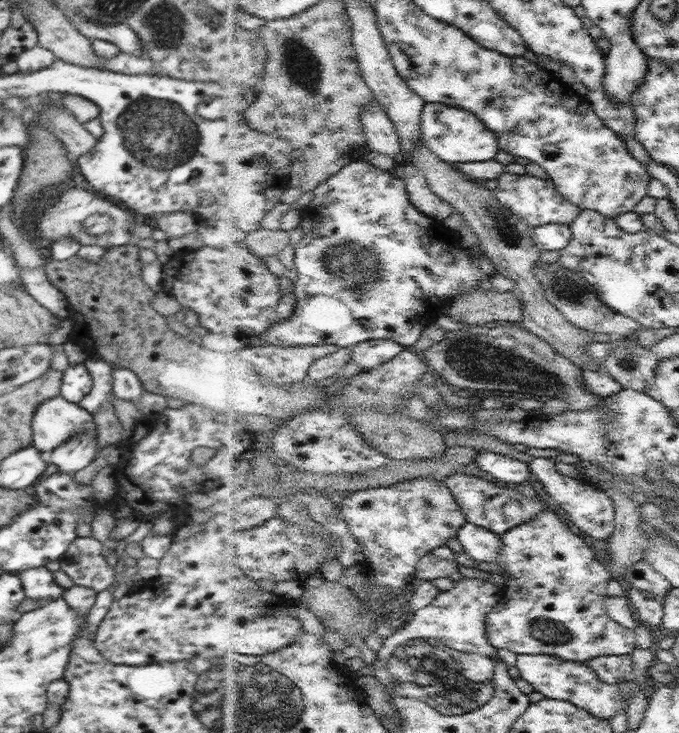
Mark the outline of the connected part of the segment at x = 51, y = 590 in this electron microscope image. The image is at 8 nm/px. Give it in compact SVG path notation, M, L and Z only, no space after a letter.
M45 567L20 571L17 576L20 577L26 598L30 600L41 600L41 605L44 605L54 599L63 598L65 589L56 584L53 573Z

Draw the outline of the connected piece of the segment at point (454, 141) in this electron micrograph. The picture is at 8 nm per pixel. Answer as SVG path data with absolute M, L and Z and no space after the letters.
M427 103L423 116L423 138L440 158L452 163L480 163L495 160L500 147L499 136L475 113L444 103Z

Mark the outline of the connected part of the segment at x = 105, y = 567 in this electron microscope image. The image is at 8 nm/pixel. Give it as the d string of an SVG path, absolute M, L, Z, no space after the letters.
M93 537L76 538L60 557L60 569L76 585L93 588L97 593L110 588L115 582L115 568L102 555L105 546Z

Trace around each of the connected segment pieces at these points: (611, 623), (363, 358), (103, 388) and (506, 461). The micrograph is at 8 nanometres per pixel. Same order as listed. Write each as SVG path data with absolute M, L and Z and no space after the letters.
M550 510L531 523L514 528L503 536L503 541L504 553L496 564L504 567L507 575L514 579L509 579L503 597L488 615L488 638L496 648L507 648L518 654L549 654L587 663L599 656L632 655L639 647L636 630L626 628L608 612L609 584L613 579L611 570L556 512Z
M394 339L369 340L355 346L352 361L362 368L362 372L370 372L394 360L406 349L406 346Z
M86 359L85 367L92 377L92 388L90 392L82 398L79 405L94 414L103 406L111 402L113 394L112 371L113 368L102 359Z
M480 451L476 456L477 464L484 472L506 483L524 484L532 478L531 463L523 462L498 452Z

